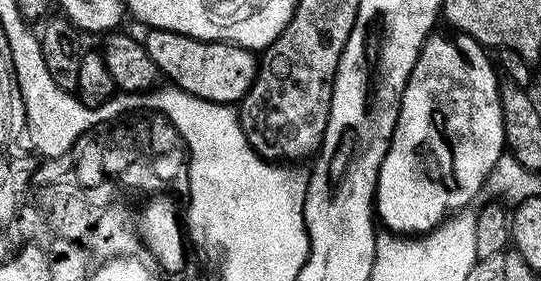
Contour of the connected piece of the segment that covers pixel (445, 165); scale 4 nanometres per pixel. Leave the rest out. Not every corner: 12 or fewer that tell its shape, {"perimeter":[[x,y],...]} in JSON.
{"perimeter":[[434,33],[376,215],[421,237],[487,186],[506,134],[487,48]]}

